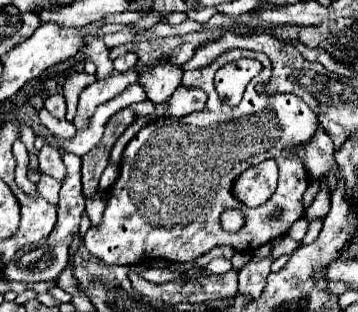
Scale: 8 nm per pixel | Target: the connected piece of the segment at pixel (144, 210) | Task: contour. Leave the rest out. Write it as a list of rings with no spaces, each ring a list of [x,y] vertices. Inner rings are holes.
[[[231,49],[227,53],[221,53],[219,59],[215,59],[211,65],[203,69],[185,71],[183,85],[201,87],[209,95],[207,105],[201,113],[189,113],[187,117],[159,117],[147,123],[127,143],[119,163],[119,177],[107,191],[107,207],[103,211],[103,219],[97,227],[91,227],[83,238],[85,247],[89,247],[89,251],[99,261],[107,265],[127,265],[127,267],[149,257],[167,259],[173,263],[187,263],[219,245],[229,245],[235,251],[255,251],[257,247],[269,243],[271,239],[285,235],[289,227],[299,217],[303,217],[301,197],[309,185],[309,177],[307,171],[303,169],[303,163],[299,159],[289,159],[283,147],[295,147],[297,143],[305,143],[311,137],[311,133],[317,129],[317,115],[295,95],[259,97],[255,93],[255,85],[269,79],[269,75],[271,75],[271,61],[267,59],[267,55],[247,49]],[[241,57],[257,59],[263,65],[263,71],[249,83],[243,103],[239,107],[229,107],[219,99],[215,91],[215,73],[221,69],[221,65]],[[267,157],[275,157],[279,163],[279,185],[265,205],[255,209],[245,207],[233,197],[231,185],[241,171],[265,161]],[[225,209],[239,209],[245,215],[245,223],[237,233],[223,231],[219,217]]]

